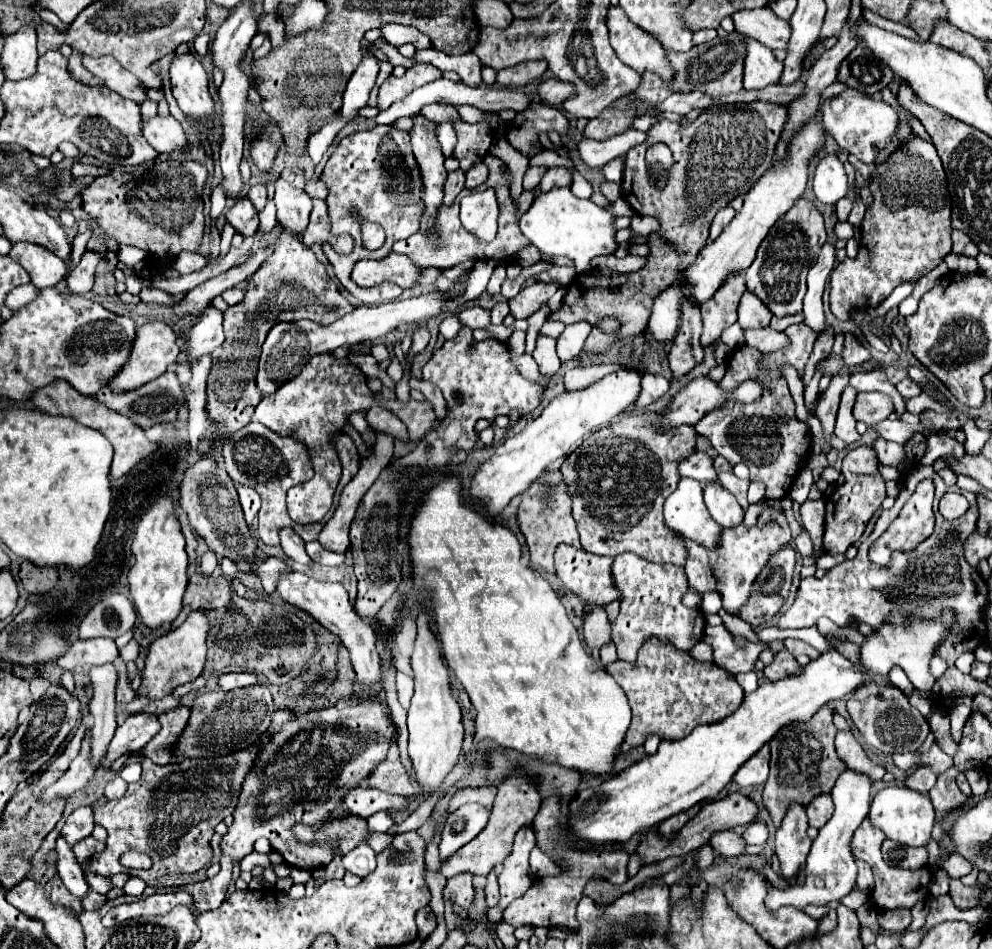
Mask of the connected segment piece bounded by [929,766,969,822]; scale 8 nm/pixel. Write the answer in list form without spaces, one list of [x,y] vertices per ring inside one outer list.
[[[953,766],[951,770],[943,772],[939,778],[937,778],[937,784],[929,790],[929,796],[933,800],[933,806],[935,806],[935,812],[937,812],[937,822],[941,822],[941,818],[955,810],[955,808],[961,808],[969,802],[969,796],[965,796],[957,784],[955,784],[955,776],[959,774],[959,770]]]

